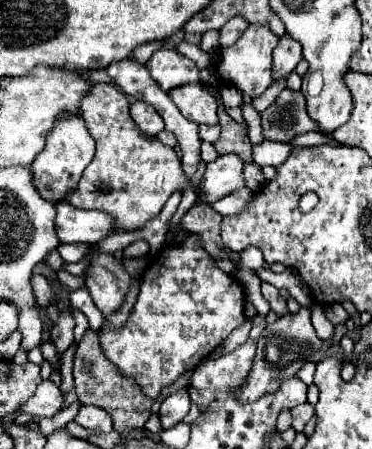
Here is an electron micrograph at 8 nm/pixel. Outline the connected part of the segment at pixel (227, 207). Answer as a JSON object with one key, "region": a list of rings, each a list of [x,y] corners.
{"region":[[[237,189],[236,193],[226,195],[222,199],[218,199],[218,201],[214,201],[212,207],[223,217],[238,215],[238,213],[242,213],[242,209],[246,209],[246,203],[252,197],[254,197],[254,193],[250,189]]]}

